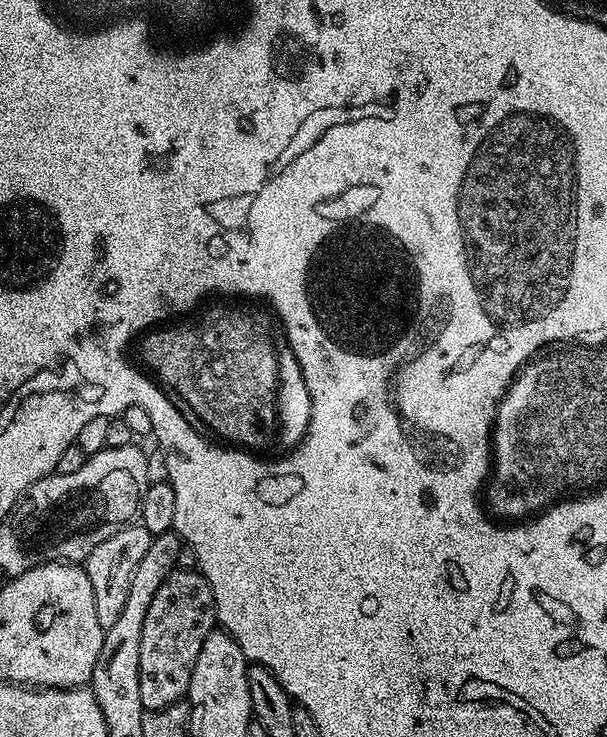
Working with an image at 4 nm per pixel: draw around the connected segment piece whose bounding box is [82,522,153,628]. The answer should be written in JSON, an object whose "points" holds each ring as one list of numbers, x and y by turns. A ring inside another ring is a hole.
{"points":[[133,522,120,528,104,542,98,542,94,550,82,562,86,574,90,578,90,586,94,590,94,606,98,610,98,622,104,628,114,626,126,606,126,594,130,594,130,582,134,578,134,570,138,570,138,562,150,550,153,535,140,522]]}

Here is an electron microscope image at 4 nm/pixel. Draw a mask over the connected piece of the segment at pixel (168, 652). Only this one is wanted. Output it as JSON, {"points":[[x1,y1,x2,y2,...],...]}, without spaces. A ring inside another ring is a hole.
{"points":[[177,570,168,575,166,582,158,586,158,594,154,594,154,602,150,602,150,610,146,610,146,618,142,622,142,642,138,650,138,694,142,694,142,706,148,712,159,712,172,704,181,703,187,697,190,674,194,674,194,662,198,662,202,642,206,642,206,638,218,624,214,594,206,578,199,571,191,571]]}

